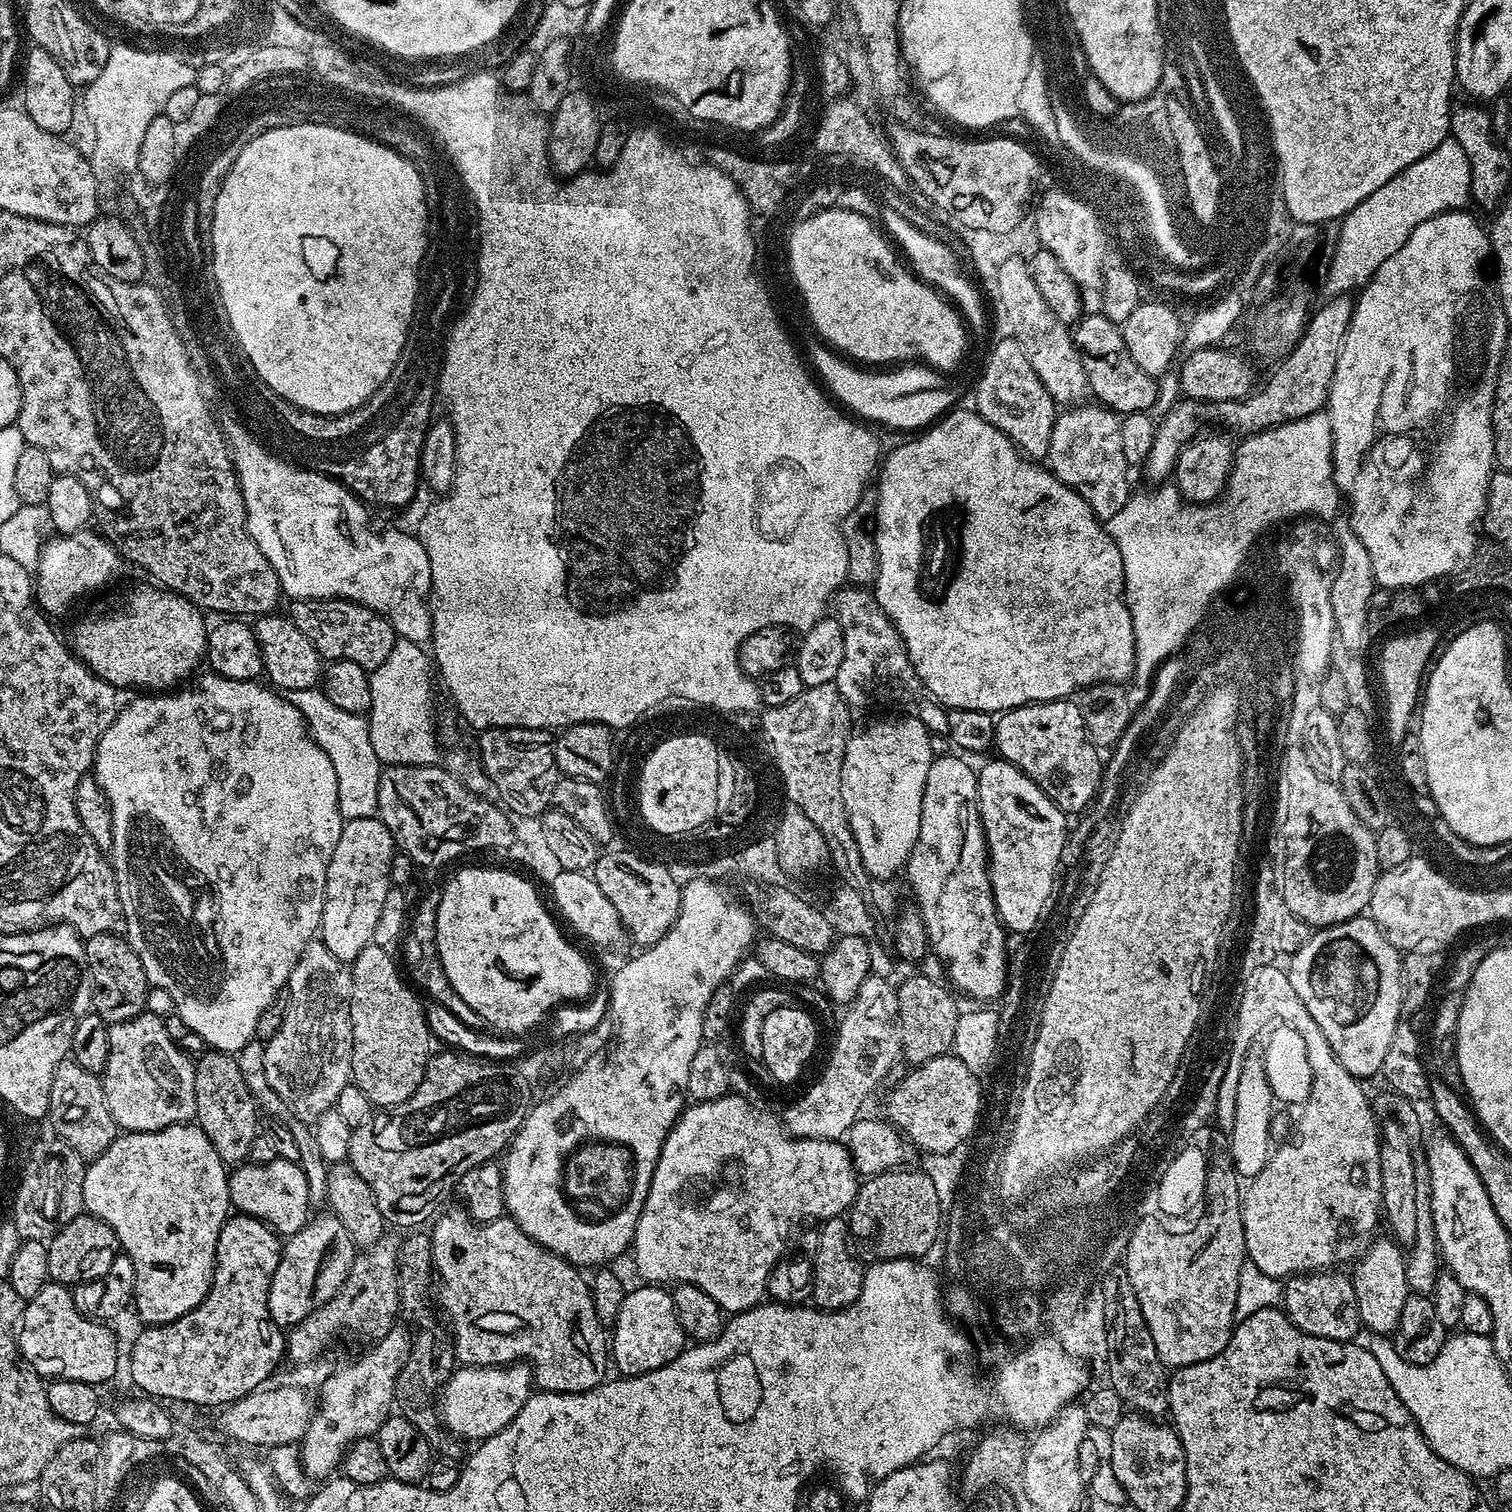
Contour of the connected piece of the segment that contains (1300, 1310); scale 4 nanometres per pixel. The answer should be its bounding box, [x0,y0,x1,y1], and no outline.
[1282,1270,1362,1342]

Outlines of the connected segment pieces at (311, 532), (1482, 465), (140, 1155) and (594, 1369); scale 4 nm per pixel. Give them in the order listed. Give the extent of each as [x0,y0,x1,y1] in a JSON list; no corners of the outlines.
[[230,426,432,643],[1326,210,1510,590],[84,1123,230,1326],[430,1207,610,1392]]

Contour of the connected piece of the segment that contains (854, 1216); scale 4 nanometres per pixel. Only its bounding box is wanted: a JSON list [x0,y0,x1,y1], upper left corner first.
[847,1167,942,1261]

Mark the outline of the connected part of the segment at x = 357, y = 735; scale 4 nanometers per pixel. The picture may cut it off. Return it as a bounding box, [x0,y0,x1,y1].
[286,687,381,821]

